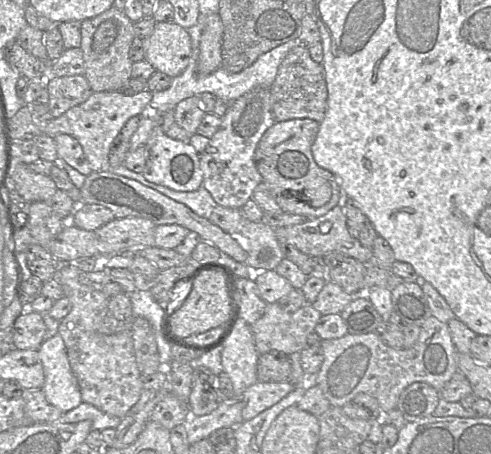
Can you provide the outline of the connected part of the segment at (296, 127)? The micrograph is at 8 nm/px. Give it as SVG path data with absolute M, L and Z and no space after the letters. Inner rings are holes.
M290 119L277 121L260 139L254 153L254 162L270 193L284 213L299 214L307 218L318 218L337 205L342 205L344 194L338 179L328 170L321 168L312 155L312 144L316 139L320 123L313 119ZM315 178L326 179L332 190L331 199L323 206L312 207L302 194L306 182Z

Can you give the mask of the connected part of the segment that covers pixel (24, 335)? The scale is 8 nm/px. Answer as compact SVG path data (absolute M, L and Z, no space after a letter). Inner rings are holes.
M27 308L13 324L12 333L16 349L38 350L46 340L46 332L43 314Z

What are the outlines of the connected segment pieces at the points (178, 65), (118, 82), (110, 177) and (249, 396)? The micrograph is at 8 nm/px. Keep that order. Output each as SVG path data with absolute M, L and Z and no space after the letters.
M156 22L152 34L143 39L145 60L156 71L173 78L185 70L191 54L187 29L175 22Z
M114 6L81 22L84 76L93 92L119 91L131 79L134 62L129 57L129 50L135 37L134 22Z
M110 170L92 171L85 177L79 190L81 202L104 206L113 213L115 218L140 217L152 221L156 226L165 224L183 226L189 231L197 233L201 240L217 247L222 254L226 254L238 262L246 262L247 252L236 238L213 224L208 218L200 217L184 204L174 201L133 179L117 175Z
M256 382L248 387L241 395L244 401L244 408L242 410L243 421L248 421L264 410L270 408L274 404L278 403L281 399L287 396L294 389L293 384L290 382Z

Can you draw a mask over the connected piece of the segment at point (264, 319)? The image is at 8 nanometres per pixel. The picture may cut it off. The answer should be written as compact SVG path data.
M279 303L267 304L264 314L250 326L258 353L301 352L307 347L307 337L315 331L321 316L312 304L293 313L284 311Z

